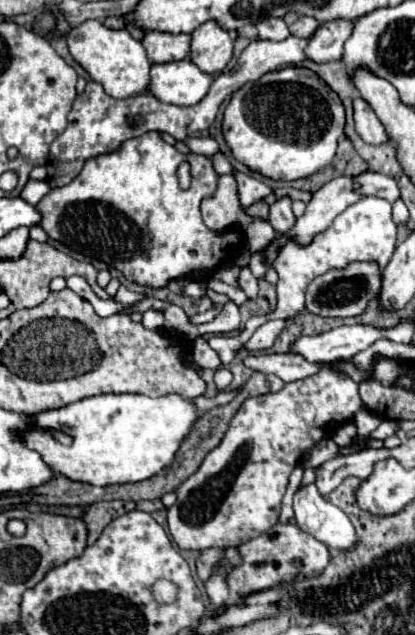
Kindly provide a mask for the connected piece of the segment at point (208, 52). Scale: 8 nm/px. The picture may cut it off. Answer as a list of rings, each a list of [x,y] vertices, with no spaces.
[[[207,21],[191,33],[191,61],[205,73],[219,75],[233,57],[233,43],[237,35],[221,29],[217,21]]]

